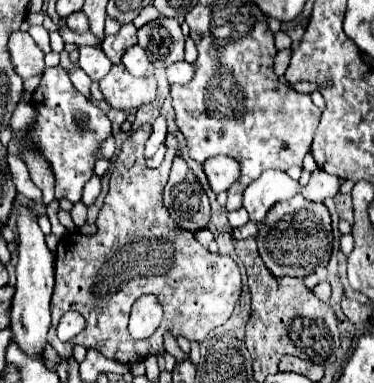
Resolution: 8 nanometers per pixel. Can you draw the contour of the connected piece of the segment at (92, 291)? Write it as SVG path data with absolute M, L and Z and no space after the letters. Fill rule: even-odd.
M142 125L134 131L122 145L120 155L114 161L112 177L110 177L110 191L104 199L104 207L96 219L98 233L96 235L82 235L82 233L66 233L56 249L56 293L52 297L52 325L50 325L50 345L56 353L66 359L72 355L74 345L84 345L90 349L100 351L106 359L114 359L120 363L138 363L144 361L148 355L164 353L162 337L170 331L174 337L186 337L188 341L204 341L204 337L216 329L218 325L226 323L238 297L240 297L240 269L230 257L222 257L210 253L204 245L200 245L194 233L180 229L176 221L170 217L170 211L164 207L162 191L168 181L166 169L150 169L144 163L144 145L152 133L152 125ZM142 295L156 295L162 303L164 317L160 327L142 341L134 341L128 333L128 315L132 303ZM66 311L78 311L86 319L86 329L72 339L72 343L62 343L56 337L56 325Z

